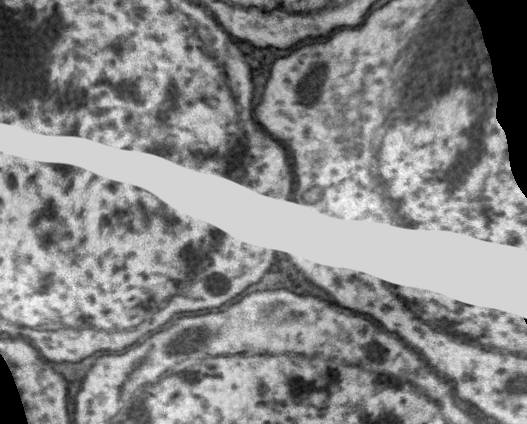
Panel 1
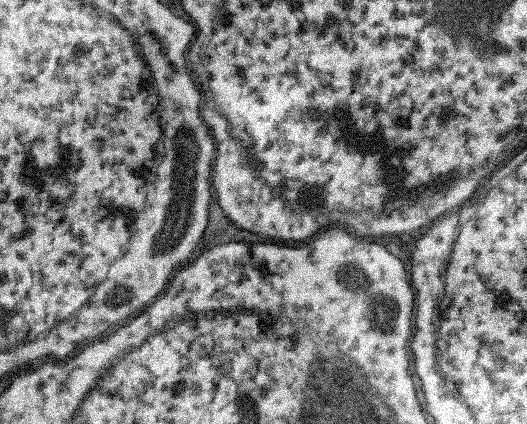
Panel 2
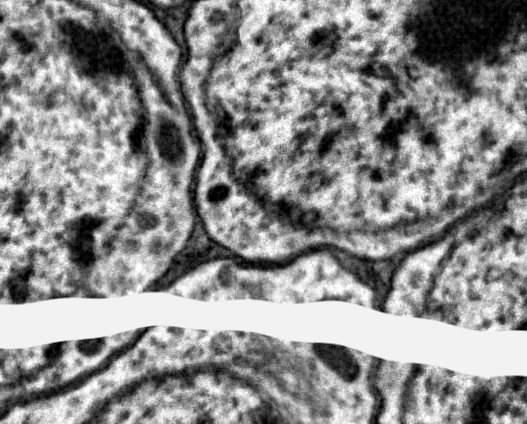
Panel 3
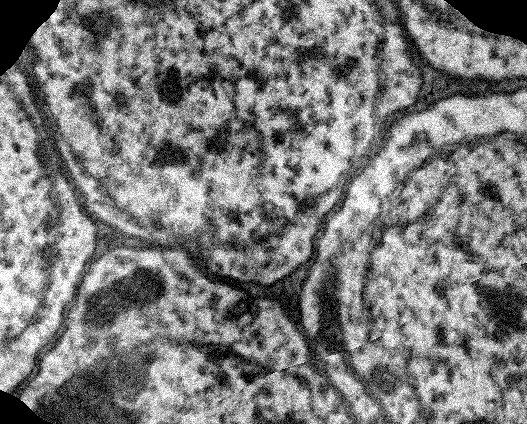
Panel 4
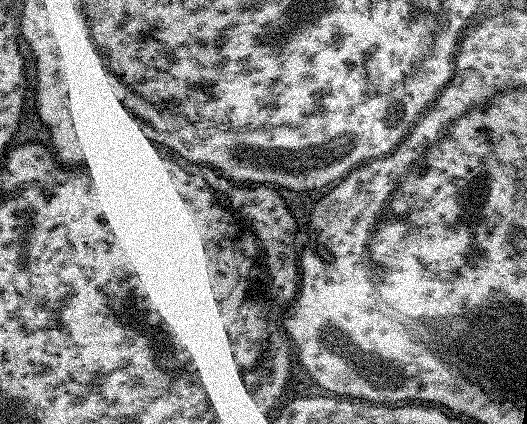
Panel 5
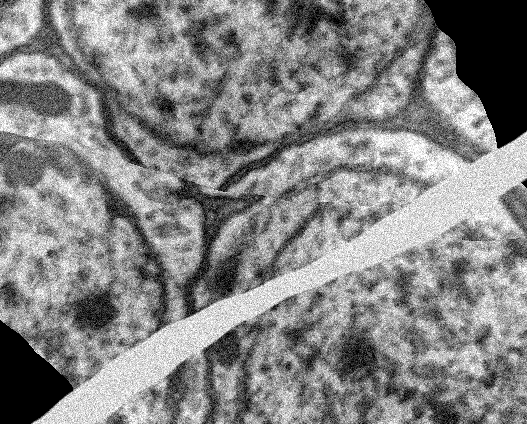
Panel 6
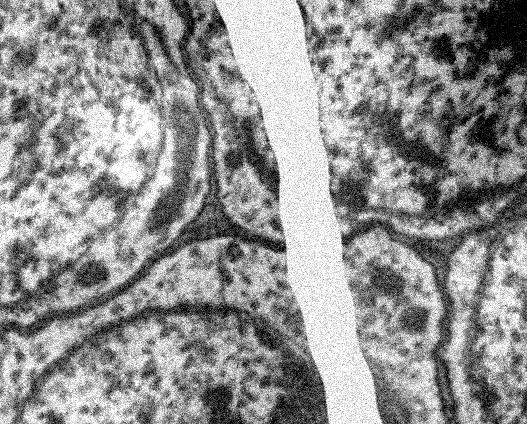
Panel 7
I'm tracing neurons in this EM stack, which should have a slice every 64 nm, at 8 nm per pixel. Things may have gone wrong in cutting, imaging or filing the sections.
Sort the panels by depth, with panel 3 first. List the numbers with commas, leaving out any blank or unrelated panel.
3, 1, 7, 2, 5, 4, 6

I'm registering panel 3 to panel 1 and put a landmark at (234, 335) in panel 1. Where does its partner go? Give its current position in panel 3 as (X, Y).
(162, 192)

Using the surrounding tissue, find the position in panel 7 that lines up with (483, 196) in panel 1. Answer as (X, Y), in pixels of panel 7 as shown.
(169, 406)

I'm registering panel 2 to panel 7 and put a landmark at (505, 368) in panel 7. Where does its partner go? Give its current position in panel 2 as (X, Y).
(468, 354)

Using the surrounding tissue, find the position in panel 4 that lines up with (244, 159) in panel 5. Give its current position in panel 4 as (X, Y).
(344, 234)

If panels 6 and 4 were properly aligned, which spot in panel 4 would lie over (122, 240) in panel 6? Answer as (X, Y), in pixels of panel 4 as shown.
(234, 376)

